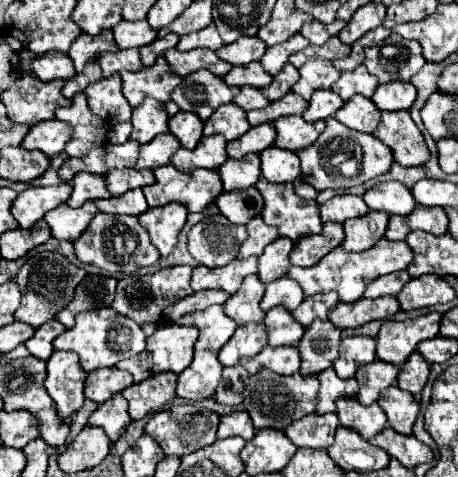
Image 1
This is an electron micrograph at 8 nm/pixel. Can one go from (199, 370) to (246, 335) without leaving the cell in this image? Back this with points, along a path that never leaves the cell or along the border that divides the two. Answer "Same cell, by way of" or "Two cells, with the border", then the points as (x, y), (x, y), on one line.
Two cells, with the border (224, 367), (218, 359), (219, 352), (233, 337), (238, 326)

